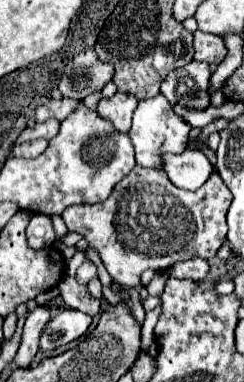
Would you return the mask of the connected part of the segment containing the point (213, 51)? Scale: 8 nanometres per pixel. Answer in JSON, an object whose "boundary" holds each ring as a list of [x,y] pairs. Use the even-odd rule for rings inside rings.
{"boundary":[[[196,30],[194,32],[194,60],[198,62],[206,62],[210,66],[216,66],[224,60],[226,56],[226,46],[224,46],[224,40],[214,36],[214,34],[206,34],[206,32],[200,32]]]}

